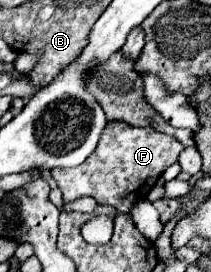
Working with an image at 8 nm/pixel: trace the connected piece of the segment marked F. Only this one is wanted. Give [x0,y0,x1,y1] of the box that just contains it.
[50,122,184,214]

